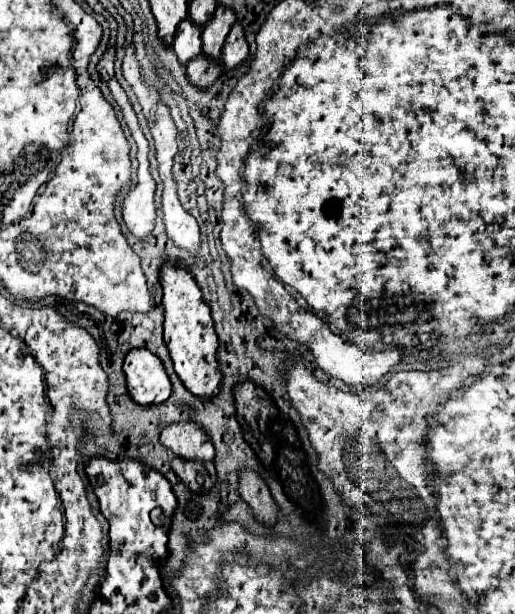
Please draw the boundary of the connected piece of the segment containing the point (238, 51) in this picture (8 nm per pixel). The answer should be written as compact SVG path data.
M239 22L233 24L229 36L225 38L225 44L221 48L221 60L225 64L225 68L235 68L239 66L245 58L247 58L247 40L245 40L245 32L241 28Z

